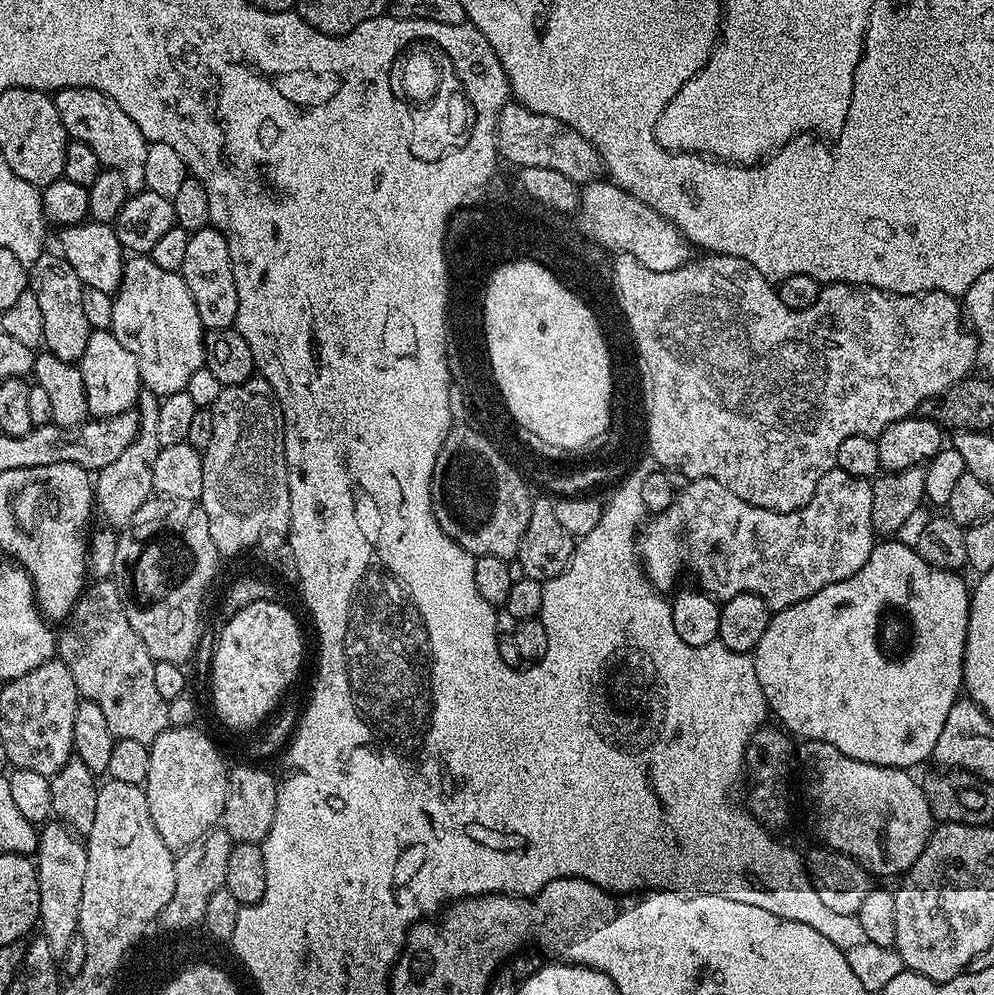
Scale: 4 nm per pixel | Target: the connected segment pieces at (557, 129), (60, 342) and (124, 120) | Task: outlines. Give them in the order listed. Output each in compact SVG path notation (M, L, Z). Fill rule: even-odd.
M518 102L505 104L497 120L494 144L499 157L514 164L516 168L538 168L556 170L570 178L577 186L601 179L603 164L601 156L590 141L577 131L549 115L530 111Z
M45 250L38 260L31 264L28 269L28 286L34 298L38 298L38 306L42 309L43 347L52 352L54 358L76 364L82 354L86 354L86 342L90 342L90 334L94 329L90 322L86 322L86 314L82 311L84 284L78 274L74 274L74 266L66 262L64 255L53 252Z
M61 88L54 96L58 115L69 137L94 150L104 168L118 170L129 193L143 192L146 184L146 156L150 141L138 130L134 118L106 94L93 88Z

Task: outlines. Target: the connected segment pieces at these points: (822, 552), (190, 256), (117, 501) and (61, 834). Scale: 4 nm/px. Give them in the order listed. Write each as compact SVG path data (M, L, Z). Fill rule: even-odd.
M831 468L818 482L814 490L814 498L793 512L775 512L769 508L759 508L734 494L734 490L726 490L722 482L714 482L714 478L698 478L689 480L677 491L672 501L668 524L672 528L656 528L653 532L645 531L638 547L643 559L652 564L664 564L664 568L656 568L650 572L651 579L657 585L672 584L676 580L675 572L680 568L680 532L676 528L684 527L684 536L688 539L688 548L696 552L692 556L692 564L696 572L704 580L712 580L706 585L713 597L726 601L734 594L753 592L767 602L773 613L783 608L794 606L810 594L818 594L826 586L834 582L842 582L842 578L850 578L862 566L866 566L866 558L870 558L874 547L874 533L870 518L870 498L872 485L868 480L846 474L842 469ZM844 524L848 524L848 544L844 544ZM848 548L848 560L840 560L840 552Z
M211 226L191 233L186 258L179 270L198 306L198 318L209 328L231 328L238 314L238 286L234 282L234 266L230 262L230 246L221 232Z
M147 390L141 391L138 401L140 413L140 433L126 446L126 450L110 466L103 468L94 476L94 508L105 516L113 529L119 530L137 513L138 508L153 499L152 483L154 482L154 462L160 453L158 442L158 410L161 397Z
M48 822L39 829L34 859L38 874L38 921L42 938L58 958L64 957L70 942L80 930L82 910L82 885L86 882L86 858L88 849L85 841L71 828L59 823Z

